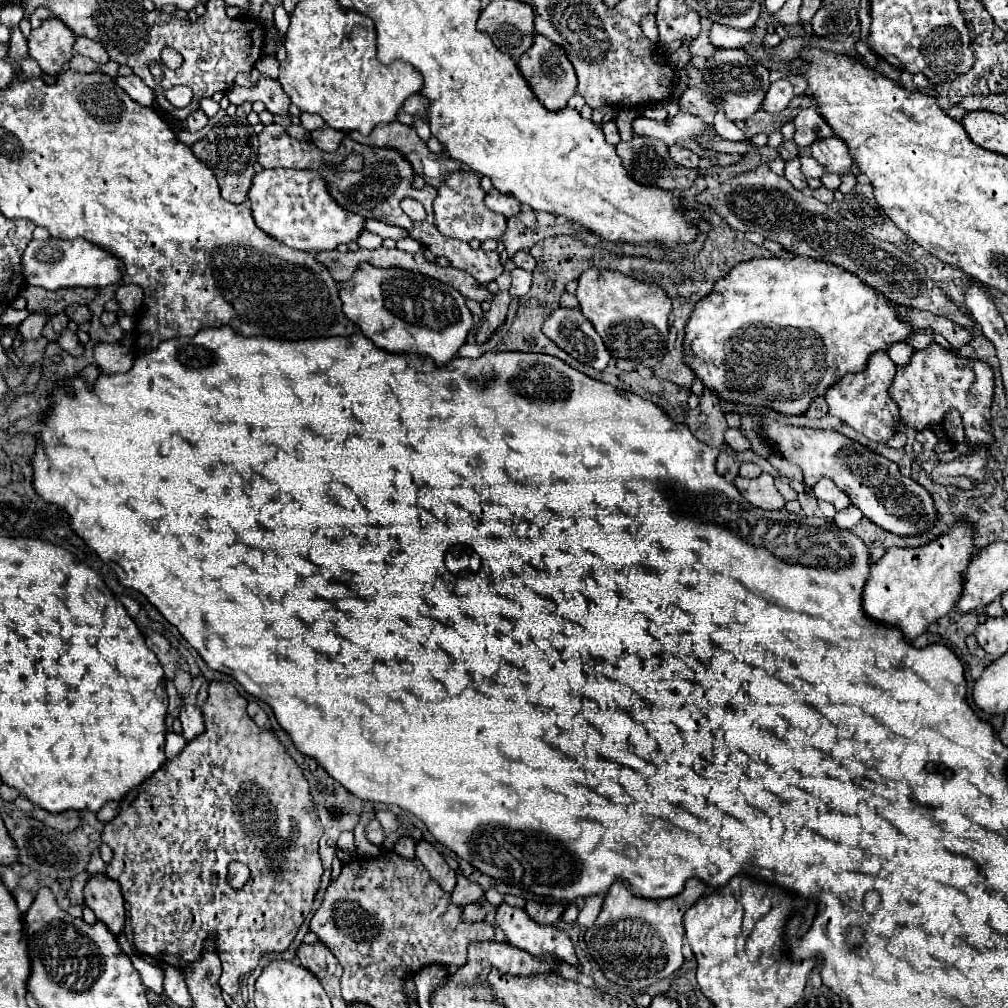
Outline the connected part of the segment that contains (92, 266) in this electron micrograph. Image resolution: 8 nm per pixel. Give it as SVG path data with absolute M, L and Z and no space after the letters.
M49 238L45 242L31 240L23 254L23 276L27 284L41 286L45 290L59 290L67 286L85 286L85 288L103 288L109 284L117 284L123 278L123 262L107 252L105 248L85 240L57 240Z

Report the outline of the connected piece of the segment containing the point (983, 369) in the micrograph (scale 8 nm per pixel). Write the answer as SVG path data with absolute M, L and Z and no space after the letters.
M931 342L923 350L915 350L907 366L897 366L895 378L889 386L889 396L897 402L901 420L915 428L925 430L931 424L939 424L951 408L955 408L965 426L965 436L975 446L987 446L993 440L991 432L991 402L993 402L993 370L979 360L967 360L943 350Z

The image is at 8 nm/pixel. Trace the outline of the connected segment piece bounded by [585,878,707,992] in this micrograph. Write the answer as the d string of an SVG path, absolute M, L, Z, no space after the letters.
M687 880L685 890L679 896L667 900L647 900L631 896L623 882L615 882L603 902L603 910L595 924L585 932L585 944L595 958L605 978L627 986L635 992L671 976L683 964L683 914L705 894L707 884L703 880Z

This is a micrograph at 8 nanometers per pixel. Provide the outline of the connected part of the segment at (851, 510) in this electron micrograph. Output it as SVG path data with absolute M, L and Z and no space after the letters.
M851 504L845 510L837 512L833 520L840 528L851 529L861 518L863 518L862 512Z

